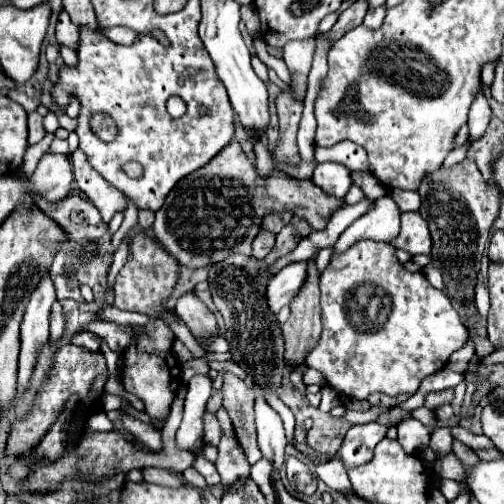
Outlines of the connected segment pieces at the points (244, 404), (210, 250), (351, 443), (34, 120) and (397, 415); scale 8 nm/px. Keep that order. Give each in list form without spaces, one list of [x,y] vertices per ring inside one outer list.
[[[224,373],[224,385],[222,385],[222,397],[224,407],[228,409],[236,437],[240,445],[246,451],[246,457],[250,463],[256,463],[262,455],[256,443],[256,425],[254,416],[255,392],[234,373]]]
[[[232,141],[228,143],[228,147],[224,147],[224,151],[220,151],[220,155],[216,155],[216,159],[212,159],[212,163],[208,163],[208,167],[202,167],[200,171],[194,171],[192,175],[180,179],[180,183],[176,183],[176,187],[168,193],[164,205],[156,211],[156,241],[182,265],[204,267],[224,261],[228,255],[234,253],[250,255],[250,243],[256,237],[266,211],[292,209],[300,219],[306,219],[312,229],[324,229],[328,217],[342,205],[342,199],[332,199],[330,195],[324,195],[312,181],[290,177],[280,169],[272,169],[268,177],[260,177],[256,167],[250,165],[238,141]]]
[[[366,423],[366,425],[354,425],[348,429],[344,443],[338,451],[346,467],[354,467],[360,463],[368,463],[372,457],[372,447],[386,435],[388,425],[380,423]]]
[[[28,113],[28,143],[34,145],[44,137],[44,117],[40,113]]]
[[[398,407],[398,409],[390,409],[390,411],[386,411],[386,413],[380,413],[376,421],[380,421],[380,423],[394,423],[394,421],[400,421],[400,419],[406,417],[412,417],[412,412]]]

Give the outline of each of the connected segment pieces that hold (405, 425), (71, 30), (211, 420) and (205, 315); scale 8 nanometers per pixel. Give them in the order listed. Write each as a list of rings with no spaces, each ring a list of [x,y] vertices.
[[[404,419],[398,423],[398,443],[410,451],[416,453],[428,445],[430,439],[430,429],[426,429],[420,421],[416,419]]]
[[[62,11],[60,19],[58,19],[58,25],[56,25],[56,41],[58,41],[58,45],[68,47],[68,49],[76,49],[76,45],[78,45],[76,35],[80,35],[78,27],[70,21],[68,13]]]
[[[206,413],[204,417],[204,443],[208,445],[218,445],[220,441],[220,425],[218,425],[218,419],[210,413]]]
[[[194,291],[184,293],[176,301],[174,313],[188,325],[194,337],[208,337],[212,333],[220,333],[214,313],[204,305],[204,301],[198,299]]]

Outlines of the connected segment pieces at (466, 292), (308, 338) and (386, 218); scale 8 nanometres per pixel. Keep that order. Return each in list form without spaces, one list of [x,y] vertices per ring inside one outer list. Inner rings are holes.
[[[464,159],[450,169],[438,169],[422,179],[418,193],[422,197],[420,215],[428,221],[432,233],[430,265],[442,273],[444,291],[452,301],[460,305],[470,303],[480,273],[480,259],[500,213],[500,189],[484,181],[472,159]]]
[[[314,257],[308,261],[308,279],[296,299],[290,303],[290,319],[282,325],[284,343],[286,343],[286,363],[300,365],[304,363],[306,351],[314,347],[316,337],[320,337],[320,291],[318,291],[318,273],[314,267]]]
[[[384,195],[372,203],[372,207],[358,217],[332,245],[332,253],[344,253],[362,239],[374,239],[388,243],[400,231],[400,211],[390,195]]]

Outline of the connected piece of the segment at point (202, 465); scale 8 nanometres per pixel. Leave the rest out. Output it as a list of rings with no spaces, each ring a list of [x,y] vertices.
[[[202,441],[192,449],[192,453],[196,455],[196,461],[194,461],[194,467],[196,467],[196,471],[206,479],[206,483],[212,487],[212,485],[216,485],[216,483],[220,483],[220,475],[218,475],[218,471],[216,471],[216,467],[214,467],[214,463],[210,463],[210,461],[206,461],[204,457],[202,457]]]

